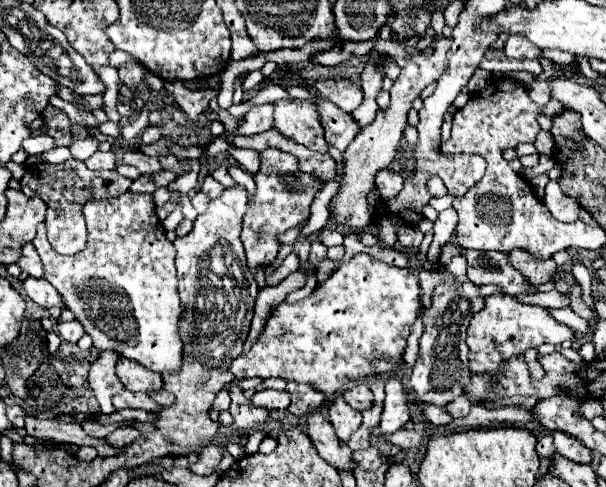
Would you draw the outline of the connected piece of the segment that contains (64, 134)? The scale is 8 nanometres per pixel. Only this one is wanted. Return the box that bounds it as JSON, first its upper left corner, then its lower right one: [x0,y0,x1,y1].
[36,107,74,147]

